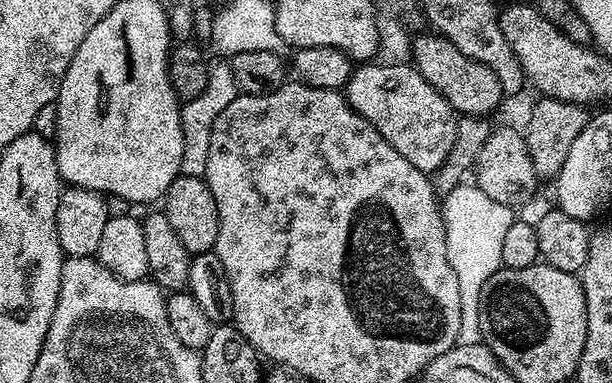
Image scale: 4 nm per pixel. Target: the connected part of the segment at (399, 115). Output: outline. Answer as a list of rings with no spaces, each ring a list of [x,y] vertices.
[[[373,64],[358,65],[354,69],[353,75],[349,77],[349,82],[343,87],[349,107],[359,116],[367,119],[381,133],[383,140],[387,140],[387,144],[391,144],[391,148],[395,148],[395,152],[399,152],[399,156],[411,160],[411,164],[415,164],[415,168],[426,172],[438,170],[443,164],[443,160],[447,160],[447,156],[455,144],[457,118],[454,110],[449,107],[445,97],[439,92],[435,92],[435,88],[431,88],[431,84],[427,84],[427,80],[423,80],[423,76],[418,72],[416,66],[412,64],[369,65]]]

